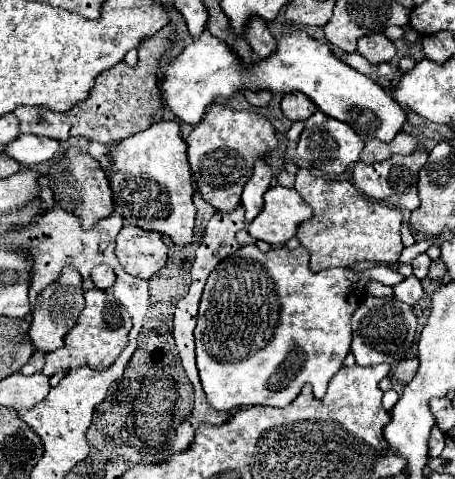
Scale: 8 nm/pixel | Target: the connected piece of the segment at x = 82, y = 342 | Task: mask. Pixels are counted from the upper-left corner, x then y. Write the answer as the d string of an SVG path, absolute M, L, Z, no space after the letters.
M99 289L85 291L85 301L87 305L79 315L77 327L69 331L69 337L65 337L65 347L45 355L45 367L43 367L45 375L51 377L57 371L69 371L85 365L93 369L105 369L125 349L127 333L131 329L131 317L125 311L125 307L121 307L121 303L117 303L117 299L113 299L111 293L99 291Z

